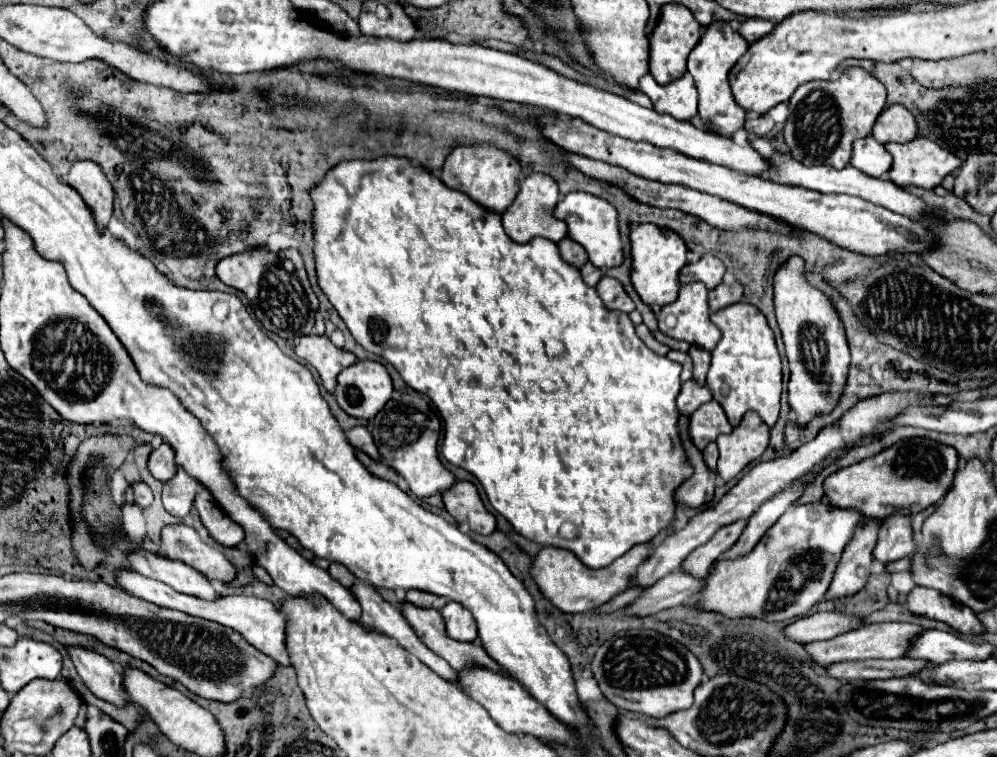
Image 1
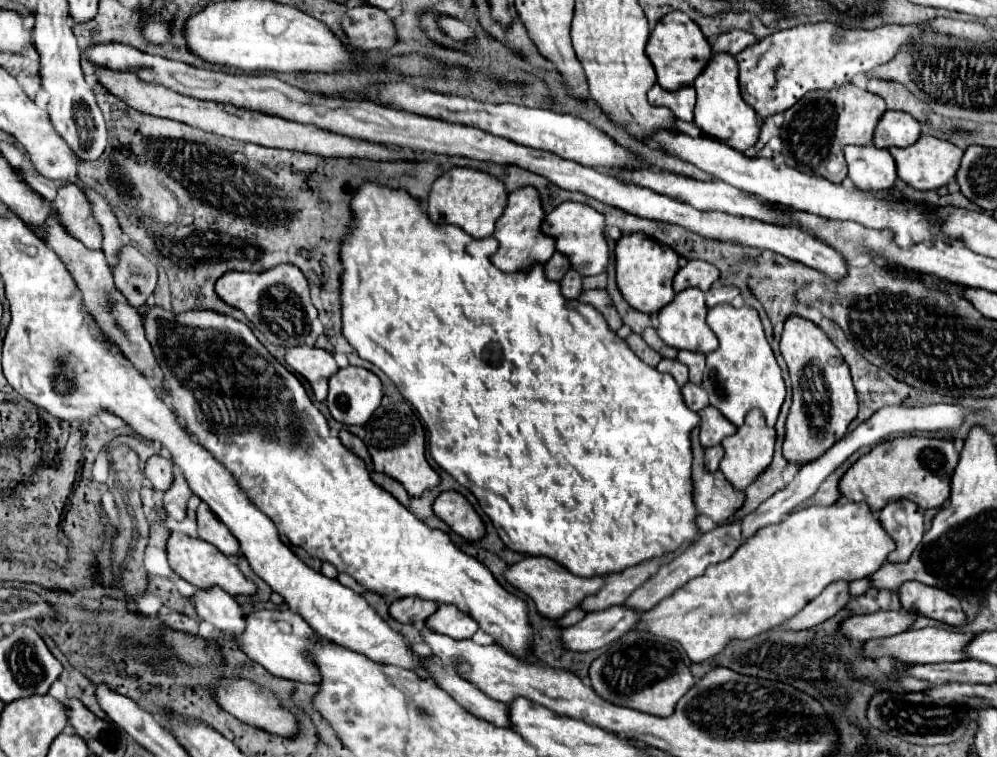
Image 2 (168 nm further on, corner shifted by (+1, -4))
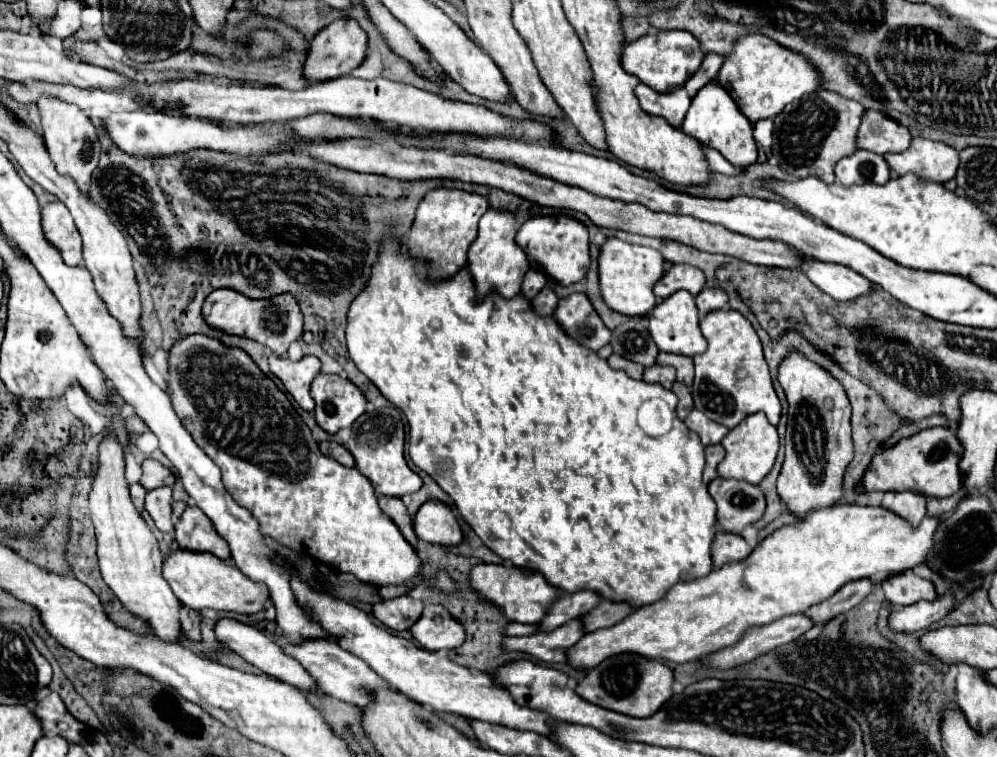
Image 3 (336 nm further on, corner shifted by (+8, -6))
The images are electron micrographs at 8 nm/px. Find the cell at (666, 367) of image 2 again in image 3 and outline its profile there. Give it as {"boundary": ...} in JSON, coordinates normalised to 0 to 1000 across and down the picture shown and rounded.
{"boundary":[[[656,481],[656,483],[650,483],[646,489],[644,502],[652,505],[652,507],[662,507],[668,515],[672,515],[674,507],[676,507],[676,502],[678,502],[678,491],[672,483],[660,483],[660,481]]]}

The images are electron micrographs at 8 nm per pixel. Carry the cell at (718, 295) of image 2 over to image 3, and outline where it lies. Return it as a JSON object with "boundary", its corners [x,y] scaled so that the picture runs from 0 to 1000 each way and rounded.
{"boundary":[[[706,380],[700,391],[698,391],[698,404],[702,410],[702,417],[714,412],[714,410],[722,410],[730,404],[730,391],[726,383],[722,380]]]}

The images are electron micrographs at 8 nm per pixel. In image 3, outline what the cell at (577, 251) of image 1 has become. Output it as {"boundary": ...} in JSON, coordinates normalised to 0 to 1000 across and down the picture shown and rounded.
{"boundary":[[[532,354],[532,357],[528,359],[528,365],[526,365],[526,373],[524,373],[524,383],[522,383],[522,388],[524,388],[526,394],[534,396],[534,394],[546,380],[546,375],[548,375],[546,362],[540,359],[540,357],[536,357],[536,354]]]}

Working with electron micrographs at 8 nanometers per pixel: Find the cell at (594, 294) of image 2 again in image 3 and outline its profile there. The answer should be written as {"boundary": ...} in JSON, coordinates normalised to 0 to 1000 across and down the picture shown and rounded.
{"boundary":[[[578,386],[564,394],[558,404],[556,420],[562,433],[582,457],[598,465],[612,452],[612,436],[606,431],[588,388]]]}

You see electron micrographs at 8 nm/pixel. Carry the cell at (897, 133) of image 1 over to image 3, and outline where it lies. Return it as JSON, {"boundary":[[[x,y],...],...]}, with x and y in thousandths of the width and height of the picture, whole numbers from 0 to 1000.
{"boundary":[[[869,145],[865,153],[865,164],[859,180],[859,196],[873,198],[879,203],[891,203],[891,201],[907,201],[913,193],[913,174],[899,159]]]}

